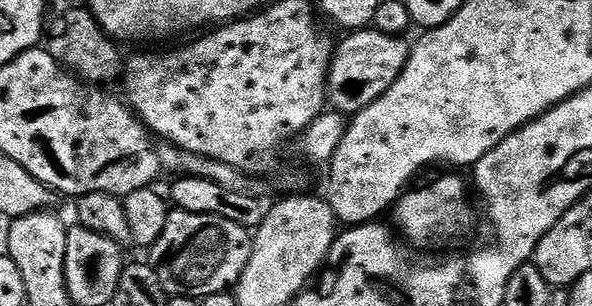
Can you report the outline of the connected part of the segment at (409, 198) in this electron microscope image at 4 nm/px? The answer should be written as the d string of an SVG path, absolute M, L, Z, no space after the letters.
M448 172L445 178L440 178L437 182L422 187L421 190L412 188L400 195L394 207L394 215L396 214L394 226L405 243L413 247L436 246L439 242L452 242L455 238L462 237L471 228L472 202L468 199L470 186L456 174L459 173Z

